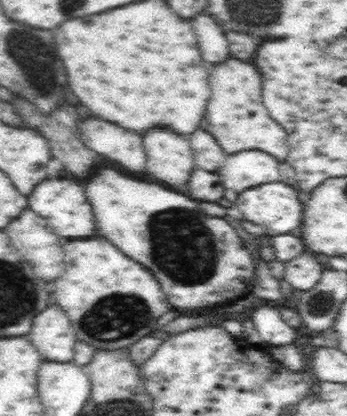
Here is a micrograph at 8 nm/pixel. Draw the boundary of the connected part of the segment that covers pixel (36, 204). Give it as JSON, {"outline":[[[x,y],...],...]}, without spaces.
{"outline":[[[68,179],[42,180],[36,187],[36,193],[28,197],[30,209],[48,219],[50,227],[54,229],[56,235],[68,237],[68,239],[82,239],[82,237],[94,237],[97,227],[92,206],[88,203],[87,195],[84,195],[84,187],[68,181]]]}

